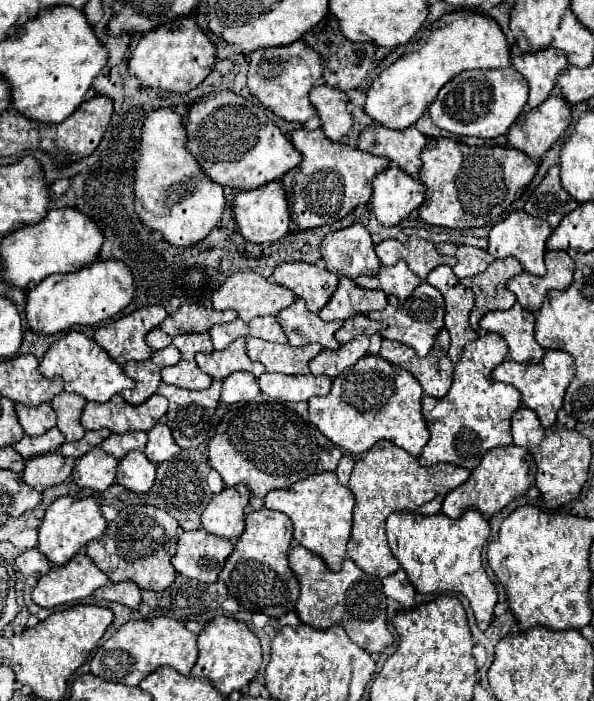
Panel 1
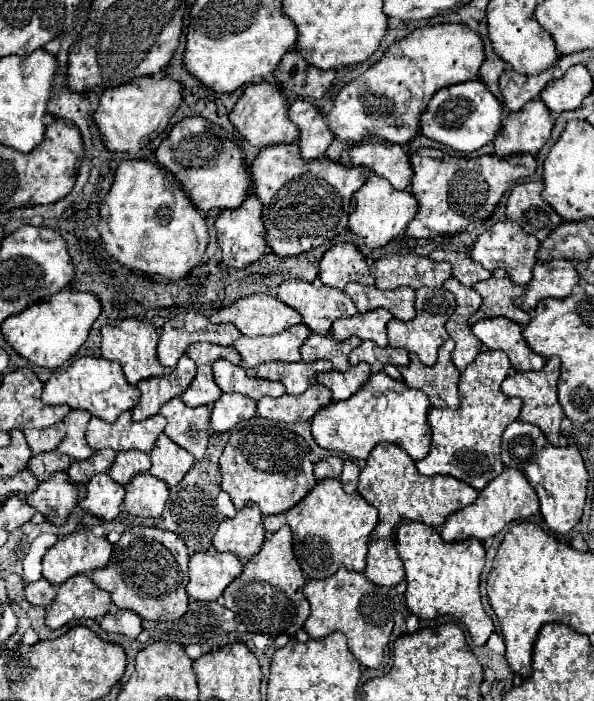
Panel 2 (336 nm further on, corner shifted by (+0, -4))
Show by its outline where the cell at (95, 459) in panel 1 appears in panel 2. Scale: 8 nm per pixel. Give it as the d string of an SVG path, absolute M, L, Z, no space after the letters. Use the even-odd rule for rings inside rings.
M97 472L87 482L87 496L79 502L79 506L103 520L113 520L121 512L121 502L125 496L125 488L111 480L107 472Z

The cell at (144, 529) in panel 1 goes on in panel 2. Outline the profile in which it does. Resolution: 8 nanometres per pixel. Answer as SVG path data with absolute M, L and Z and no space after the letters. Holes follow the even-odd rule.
M131 526L113 546L109 564L93 570L91 580L111 594L117 608L133 610L147 620L165 622L181 618L187 612L187 562L189 554L185 542L177 534L161 528Z

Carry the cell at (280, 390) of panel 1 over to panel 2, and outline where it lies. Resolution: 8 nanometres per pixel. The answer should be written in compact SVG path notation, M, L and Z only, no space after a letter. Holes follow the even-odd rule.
M311 384L303 394L283 394L279 398L263 396L257 402L257 414L281 422L307 422L313 414L331 402L331 392L323 384Z

